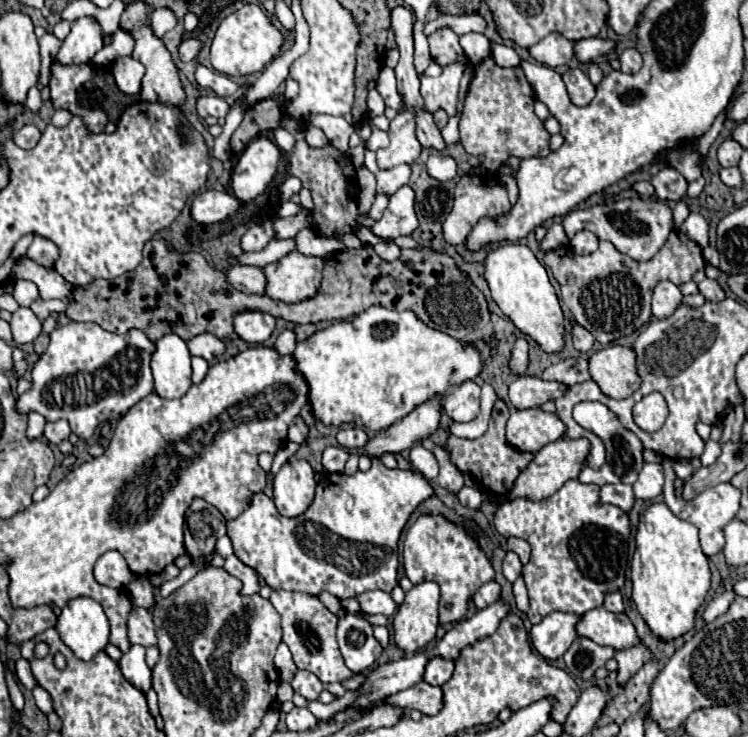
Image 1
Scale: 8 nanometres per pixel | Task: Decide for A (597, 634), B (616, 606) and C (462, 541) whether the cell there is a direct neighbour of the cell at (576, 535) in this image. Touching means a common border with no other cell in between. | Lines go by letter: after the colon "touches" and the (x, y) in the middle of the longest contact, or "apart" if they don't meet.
A: touches (591, 609)
B: touches (607, 593)
C: apart

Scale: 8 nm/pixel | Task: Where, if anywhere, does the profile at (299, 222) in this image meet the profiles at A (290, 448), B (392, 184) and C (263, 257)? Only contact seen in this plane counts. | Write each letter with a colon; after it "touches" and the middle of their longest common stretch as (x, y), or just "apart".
A: apart
B: apart
C: touches (283, 239)

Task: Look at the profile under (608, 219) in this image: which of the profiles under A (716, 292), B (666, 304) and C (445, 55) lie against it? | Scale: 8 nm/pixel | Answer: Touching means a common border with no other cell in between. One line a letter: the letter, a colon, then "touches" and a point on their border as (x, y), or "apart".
A: apart
B: apart
C: apart

